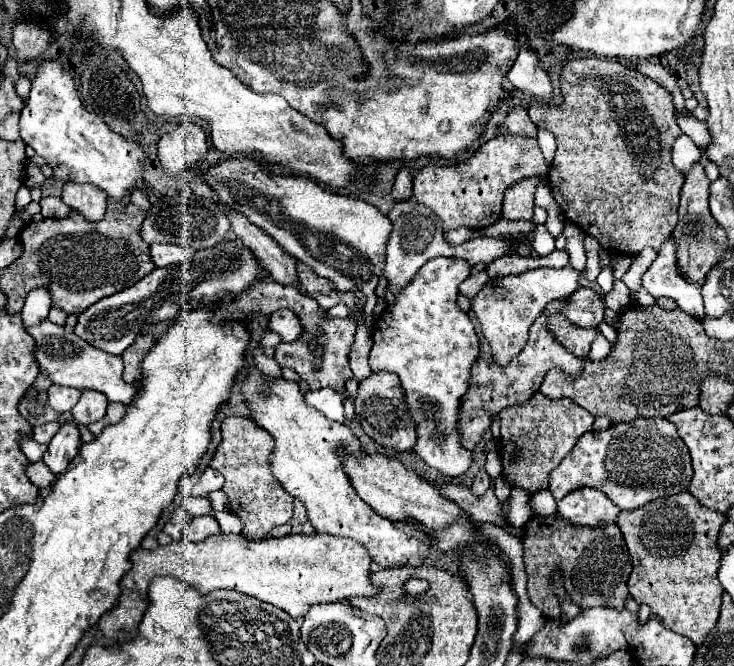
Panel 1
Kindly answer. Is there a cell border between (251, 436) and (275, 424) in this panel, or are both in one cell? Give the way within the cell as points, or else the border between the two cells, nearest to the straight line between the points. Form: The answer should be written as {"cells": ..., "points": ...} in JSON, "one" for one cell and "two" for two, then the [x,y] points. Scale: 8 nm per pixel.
{"cells":"two","points":[[251,418],[254,419],[258,426],[263,428],[263,431],[270,432],[274,437],[275,448],[274,453],[271,455],[270,466],[272,470]]}

